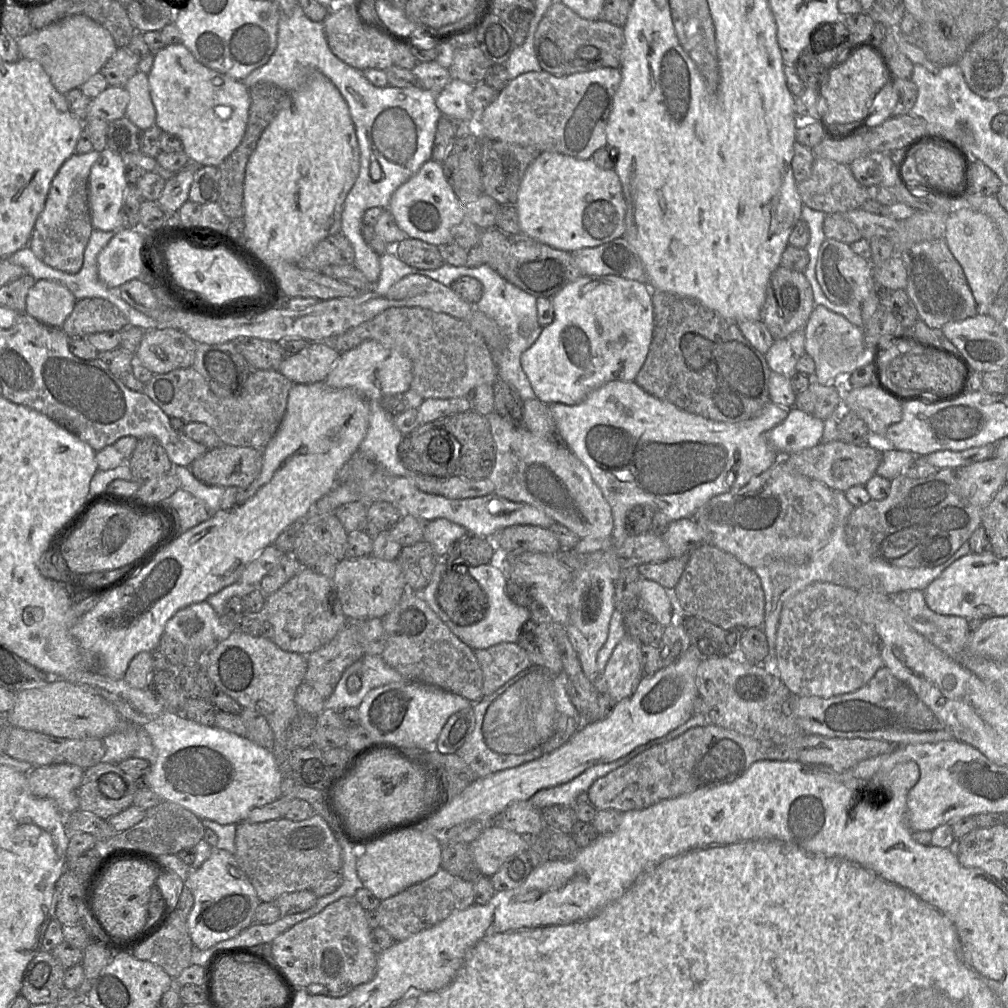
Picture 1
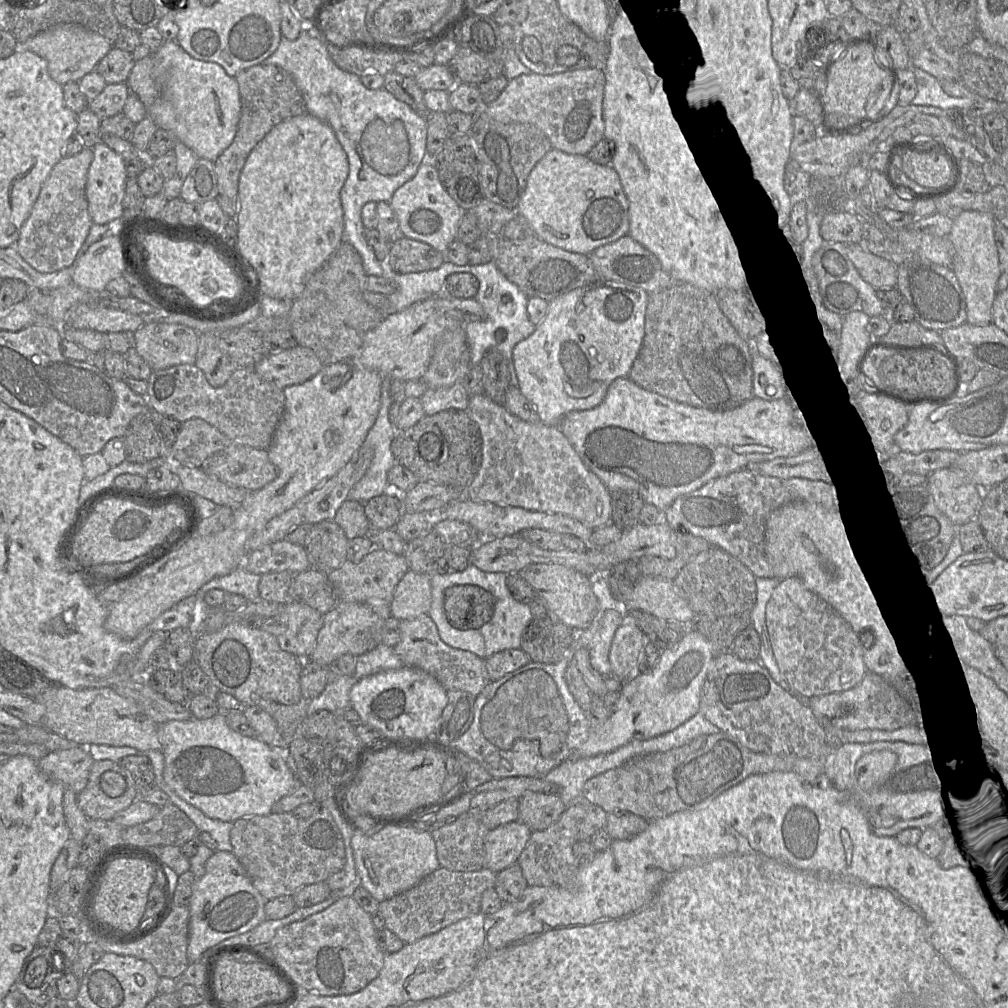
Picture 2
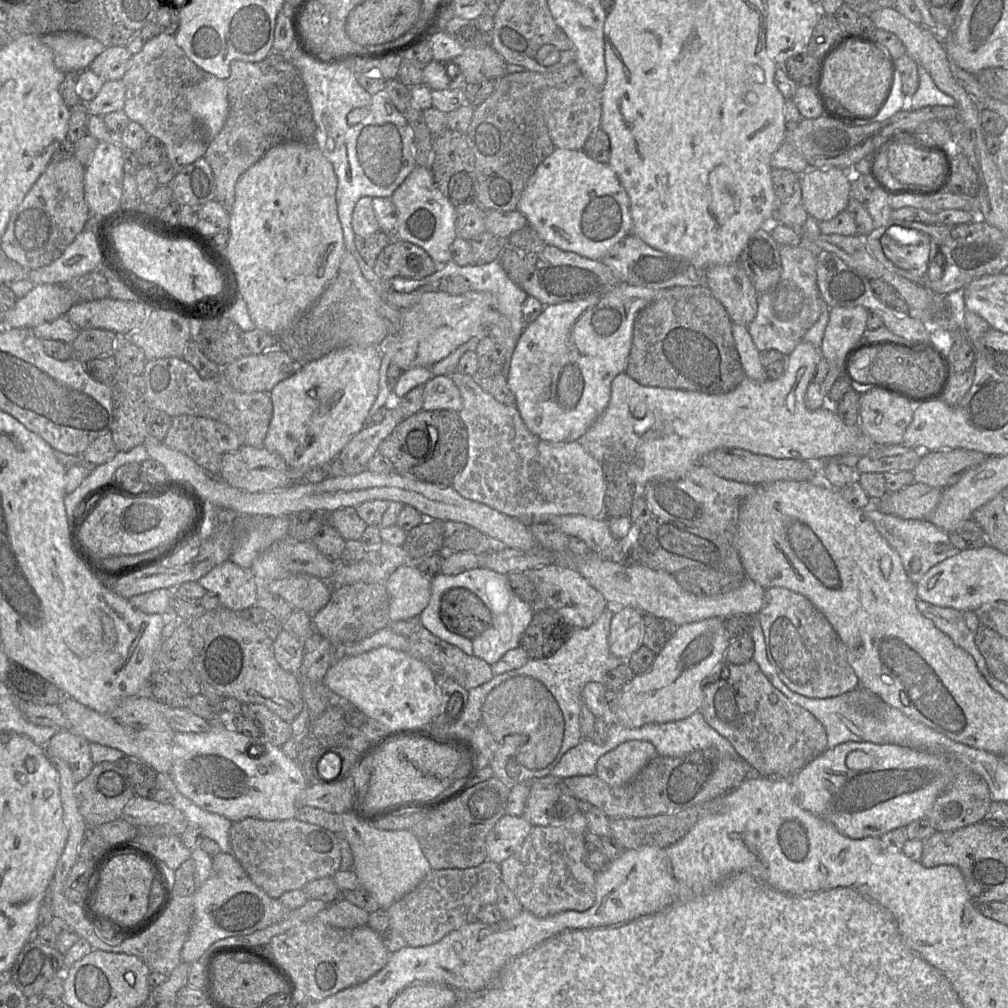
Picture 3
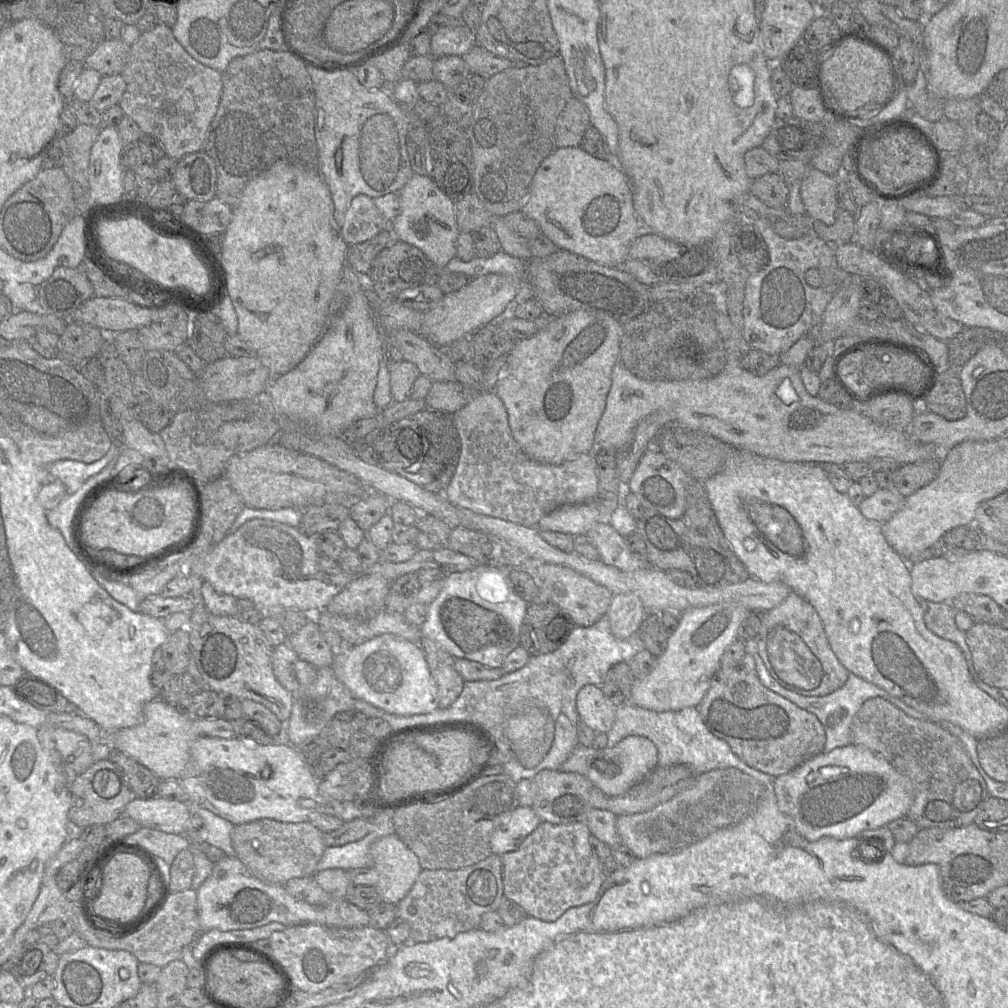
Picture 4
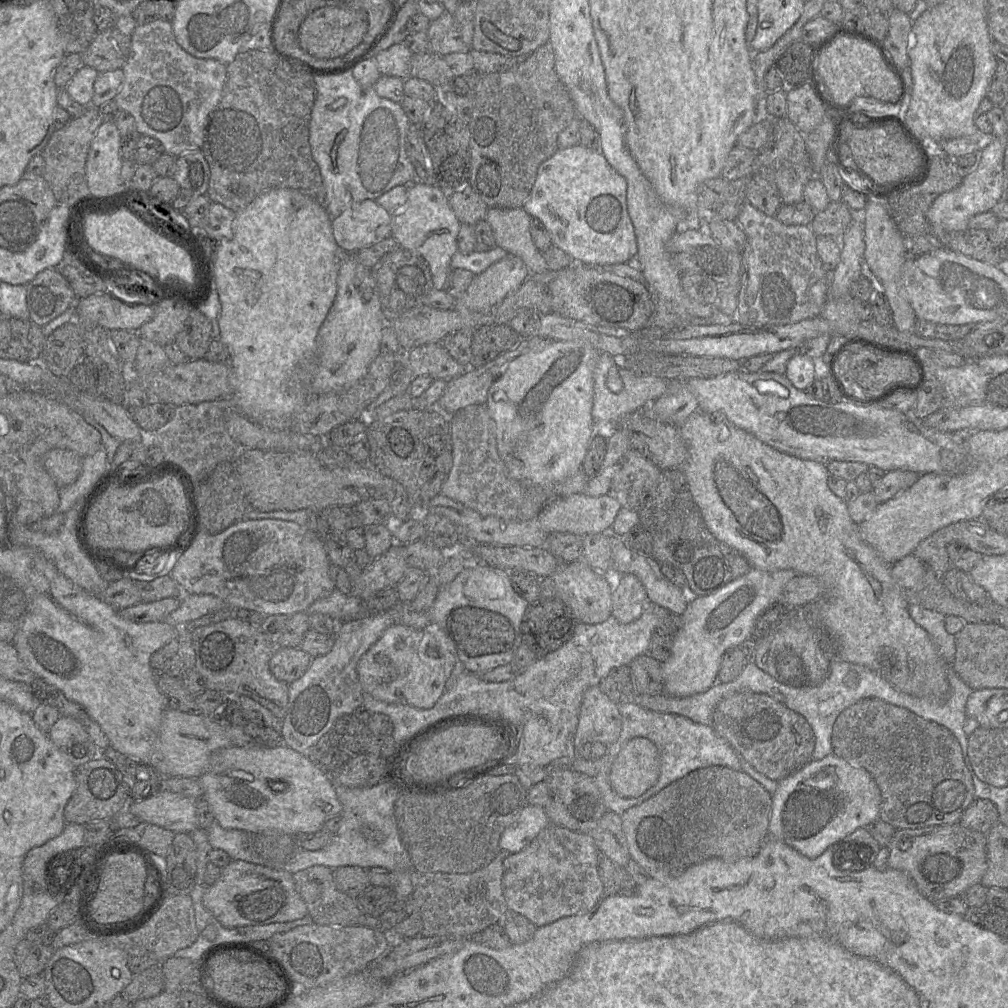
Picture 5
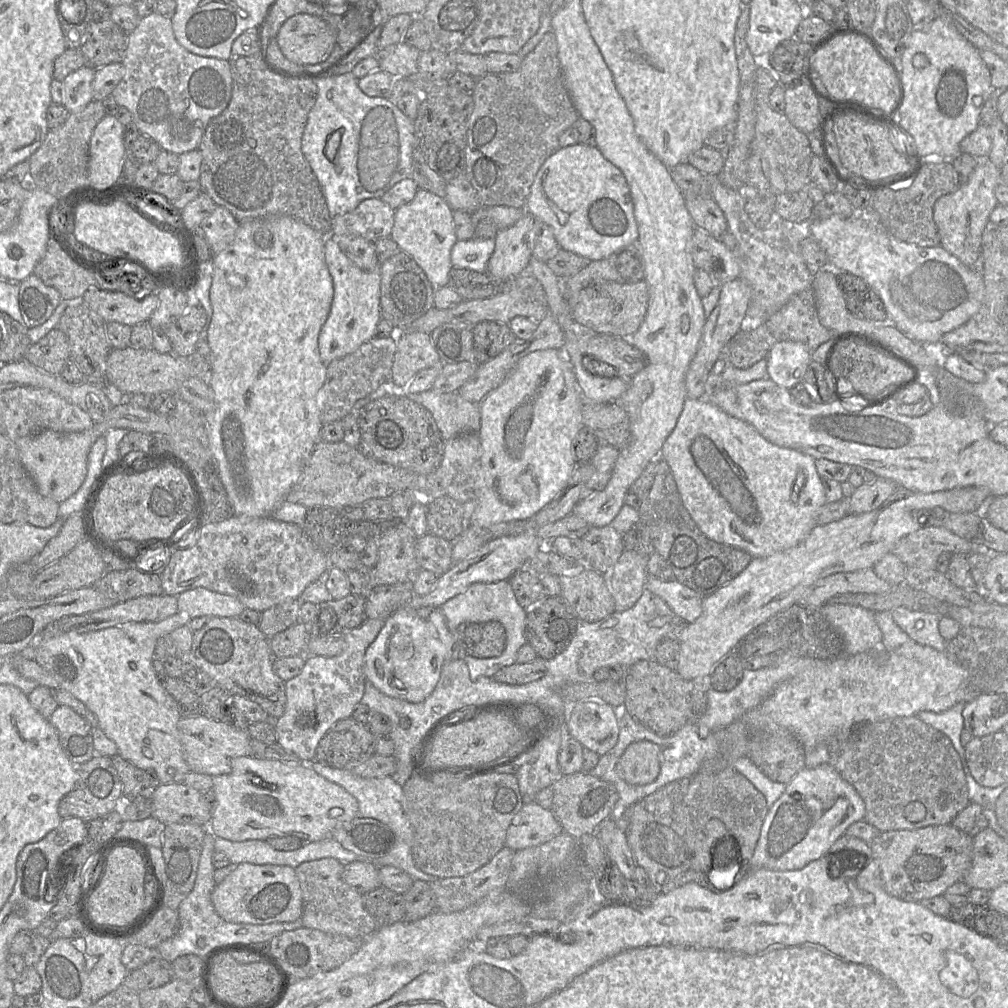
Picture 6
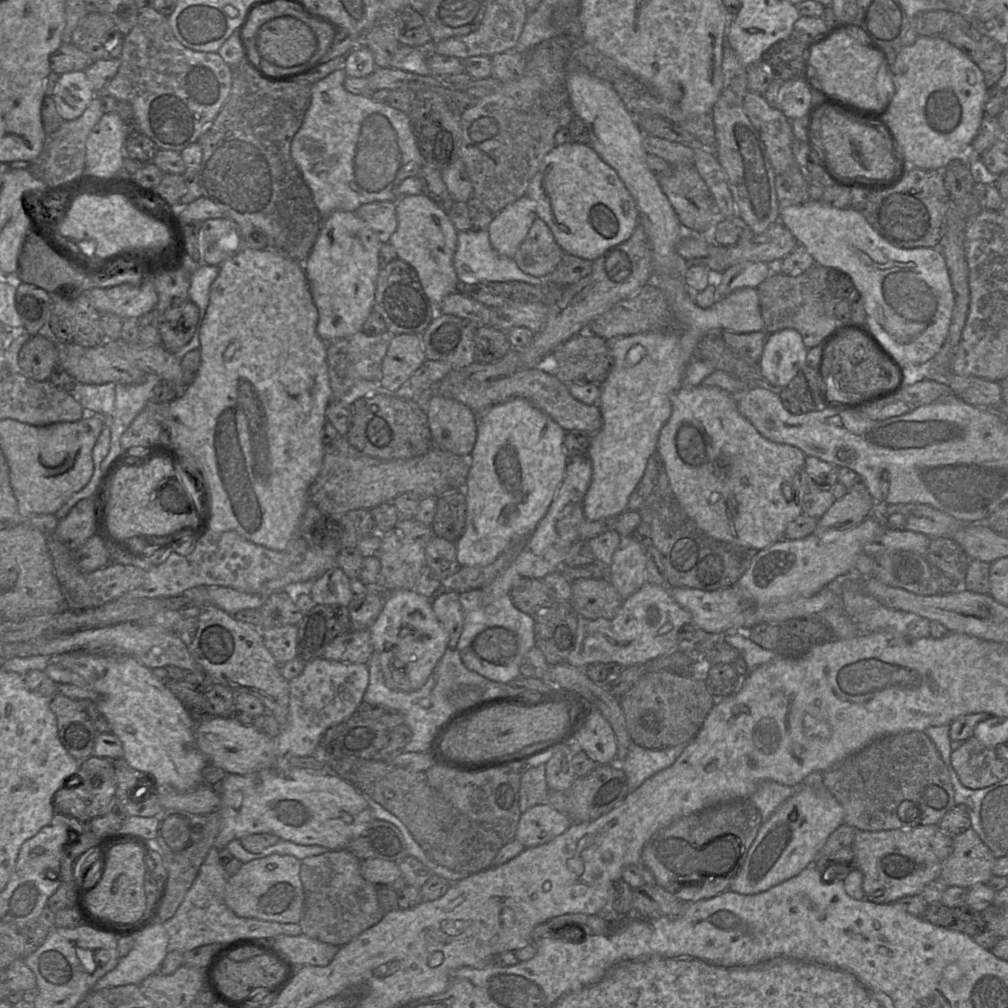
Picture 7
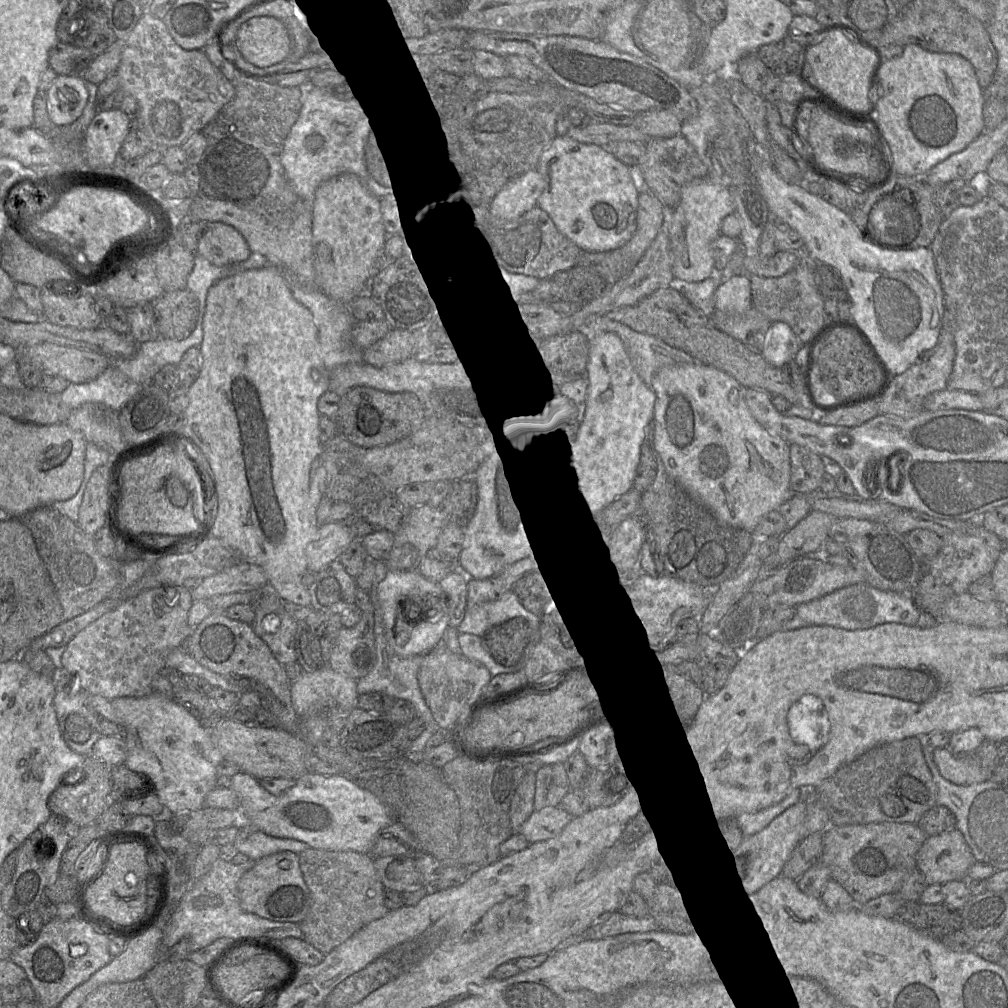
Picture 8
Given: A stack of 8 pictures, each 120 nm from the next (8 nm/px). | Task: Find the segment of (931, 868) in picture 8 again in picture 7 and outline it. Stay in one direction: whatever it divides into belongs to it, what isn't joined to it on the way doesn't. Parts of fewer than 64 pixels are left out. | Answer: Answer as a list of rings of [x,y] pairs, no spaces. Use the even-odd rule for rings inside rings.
[[[971,828],[953,836],[953,851],[942,865],[938,879],[947,887],[968,889],[976,884],[987,884],[993,876],[992,868],[996,858],[991,850],[983,843],[978,834]]]

